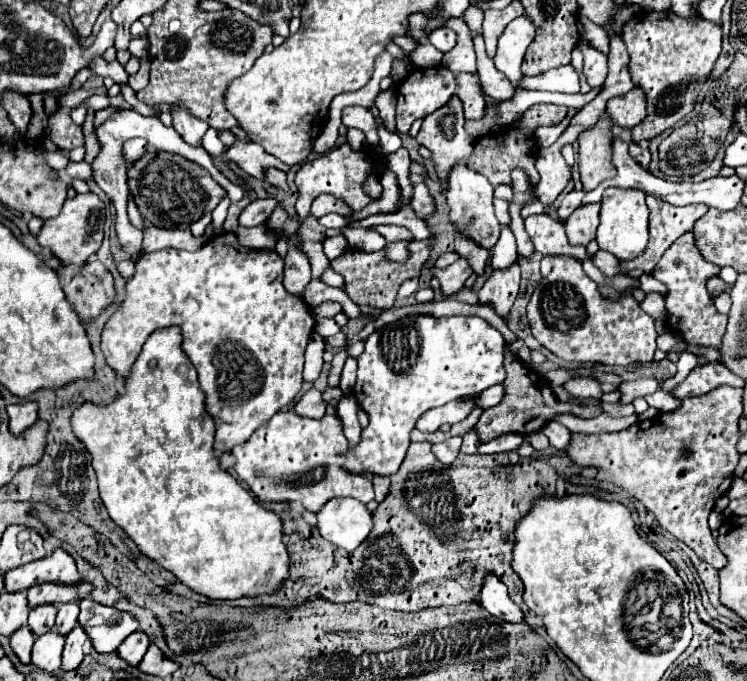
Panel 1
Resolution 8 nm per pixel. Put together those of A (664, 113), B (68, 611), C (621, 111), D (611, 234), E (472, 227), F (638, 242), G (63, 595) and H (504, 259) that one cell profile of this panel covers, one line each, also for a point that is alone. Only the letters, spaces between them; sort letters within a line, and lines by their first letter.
A
B
C
D F
E
G
H

